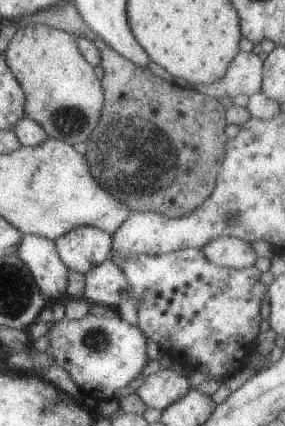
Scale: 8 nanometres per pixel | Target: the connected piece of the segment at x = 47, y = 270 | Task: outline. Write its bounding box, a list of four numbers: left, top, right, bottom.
[17,234,68,299]

